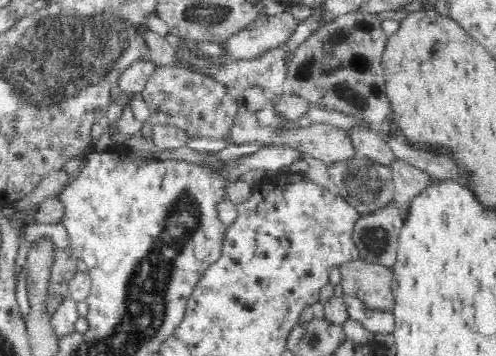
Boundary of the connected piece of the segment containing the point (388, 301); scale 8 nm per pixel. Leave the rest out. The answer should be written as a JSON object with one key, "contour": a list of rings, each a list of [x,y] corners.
{"contour":[[[356,259],[340,265],[344,295],[358,296],[371,309],[391,310],[395,303],[391,293],[391,267]]]}

